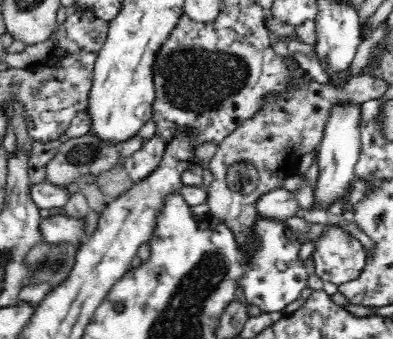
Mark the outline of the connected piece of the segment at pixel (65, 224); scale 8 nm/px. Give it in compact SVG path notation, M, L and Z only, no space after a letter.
M56 212L45 213L40 220L39 230L44 242L57 244L70 242L80 245L80 237L84 235L85 219L76 219Z

